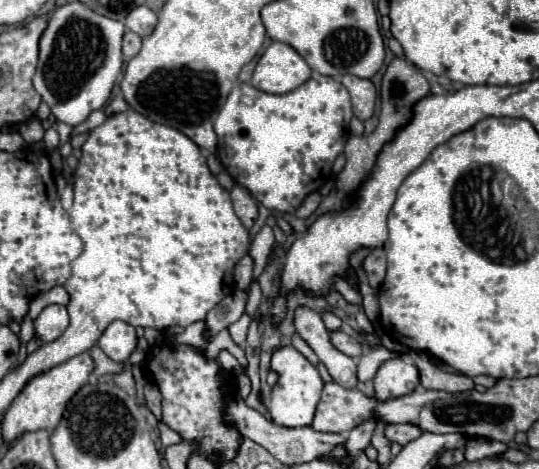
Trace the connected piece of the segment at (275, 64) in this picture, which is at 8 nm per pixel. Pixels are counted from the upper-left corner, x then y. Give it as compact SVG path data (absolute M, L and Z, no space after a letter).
M272 42L260 56L252 74L252 86L268 94L286 94L310 78L304 58L284 42Z

